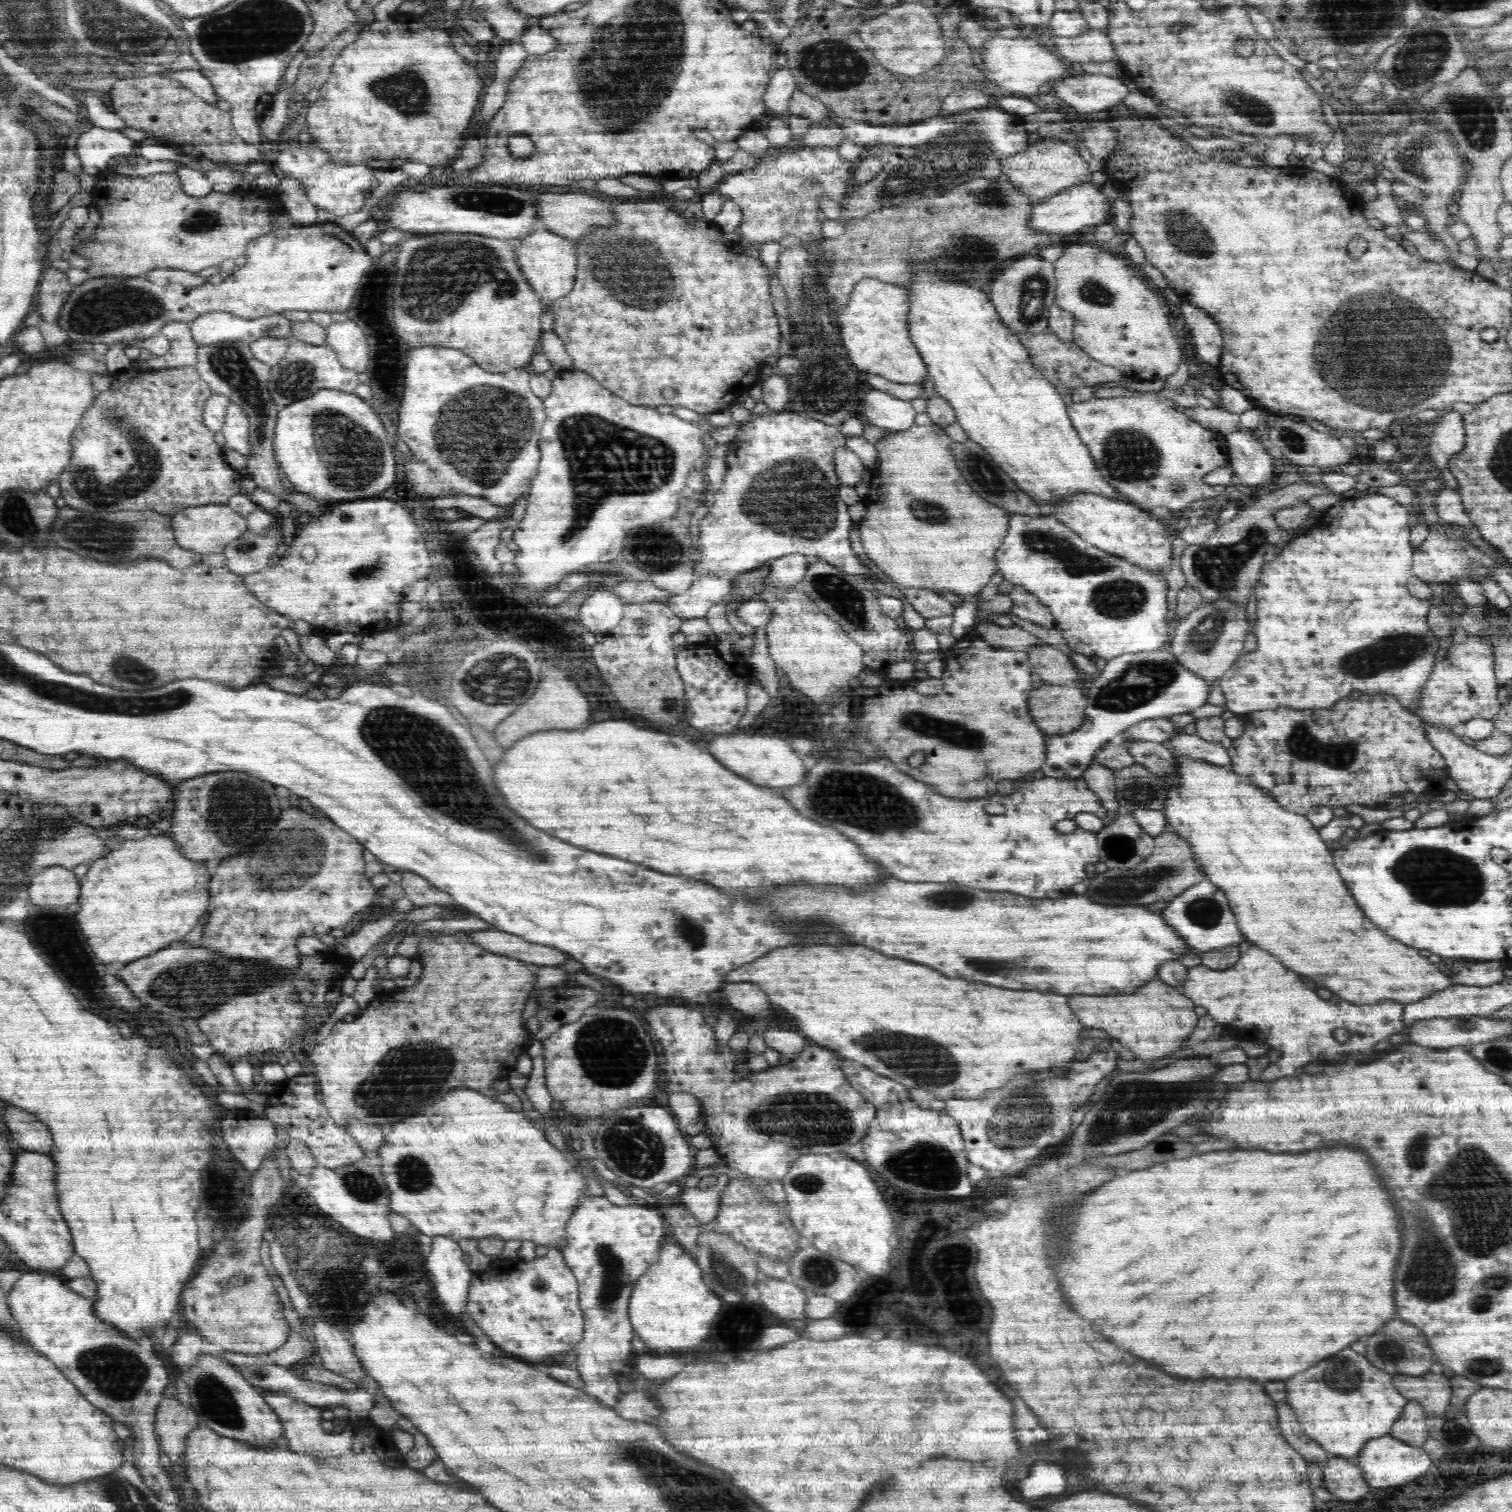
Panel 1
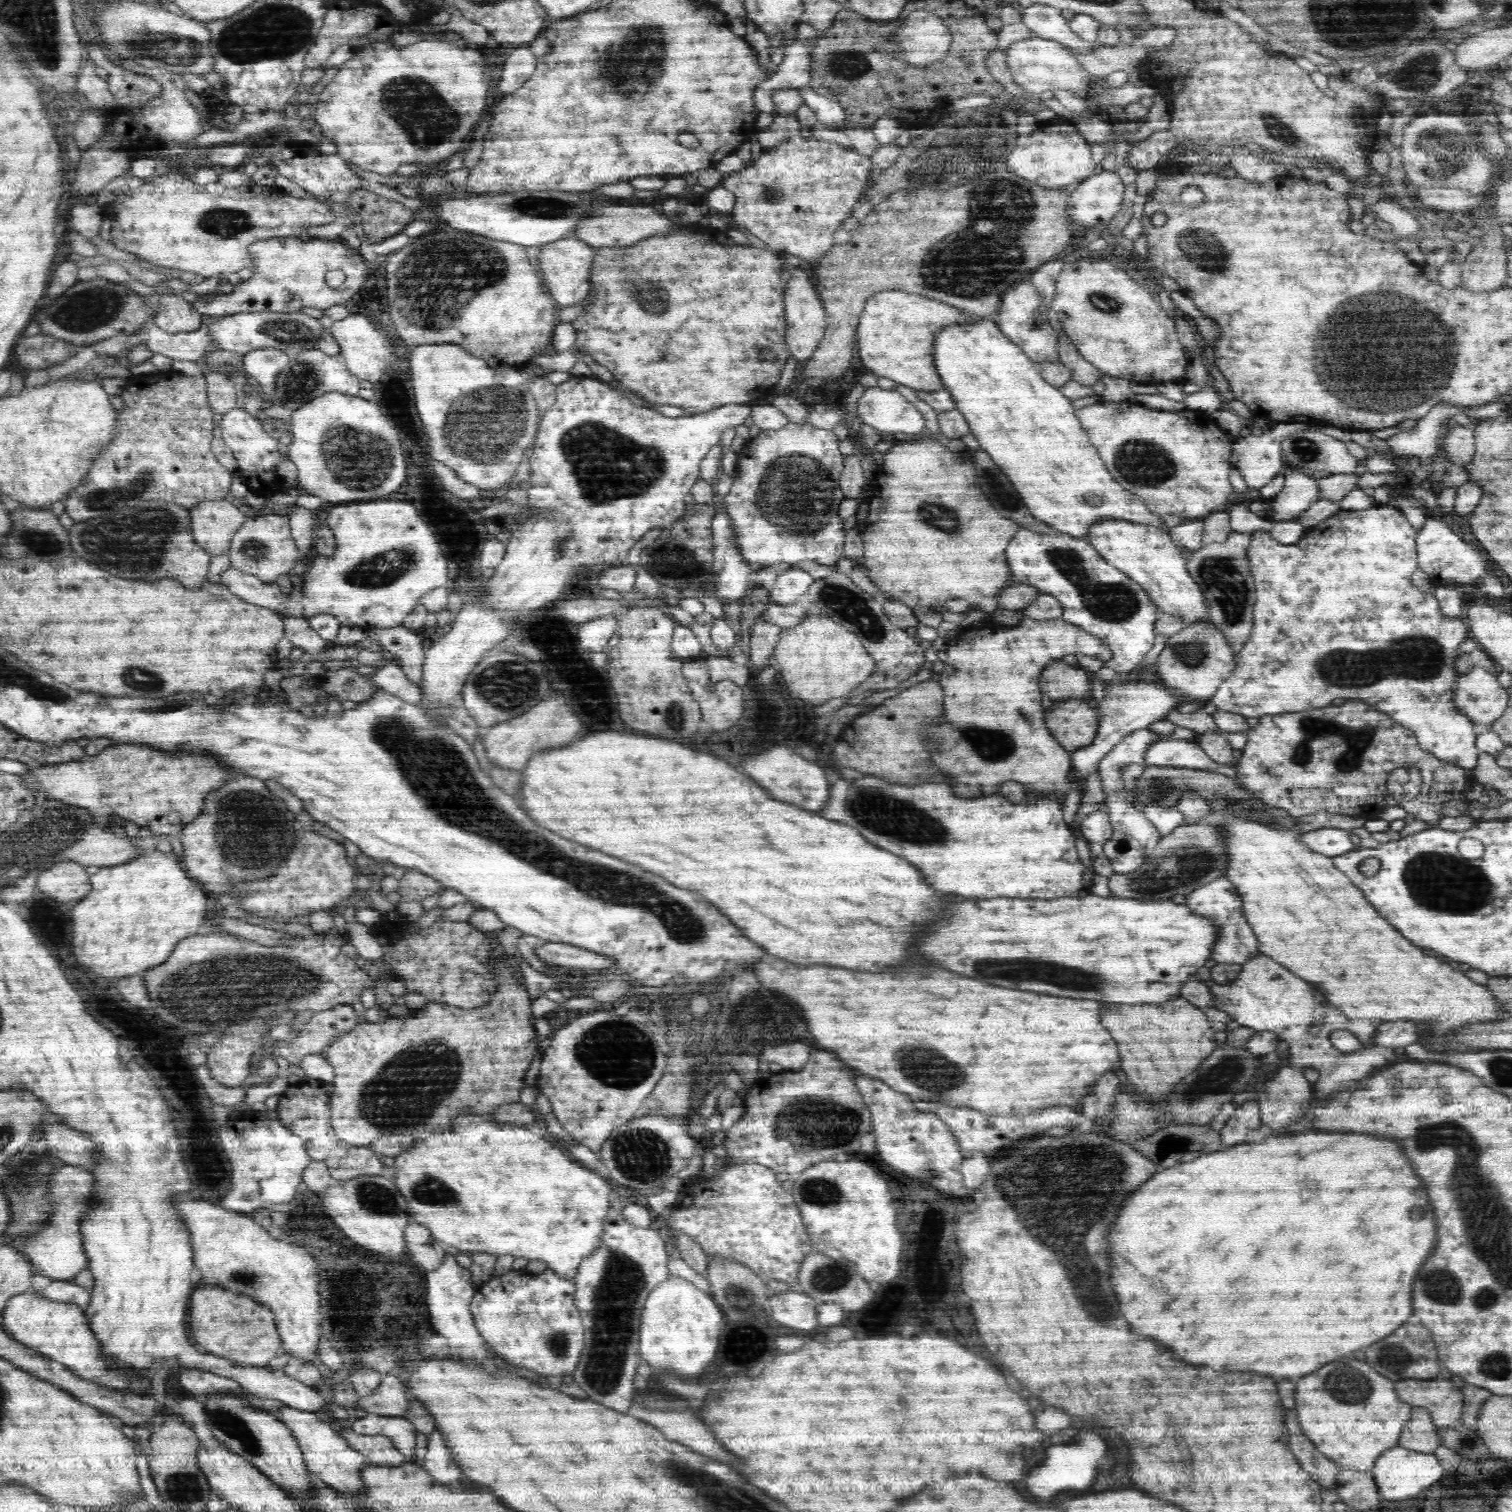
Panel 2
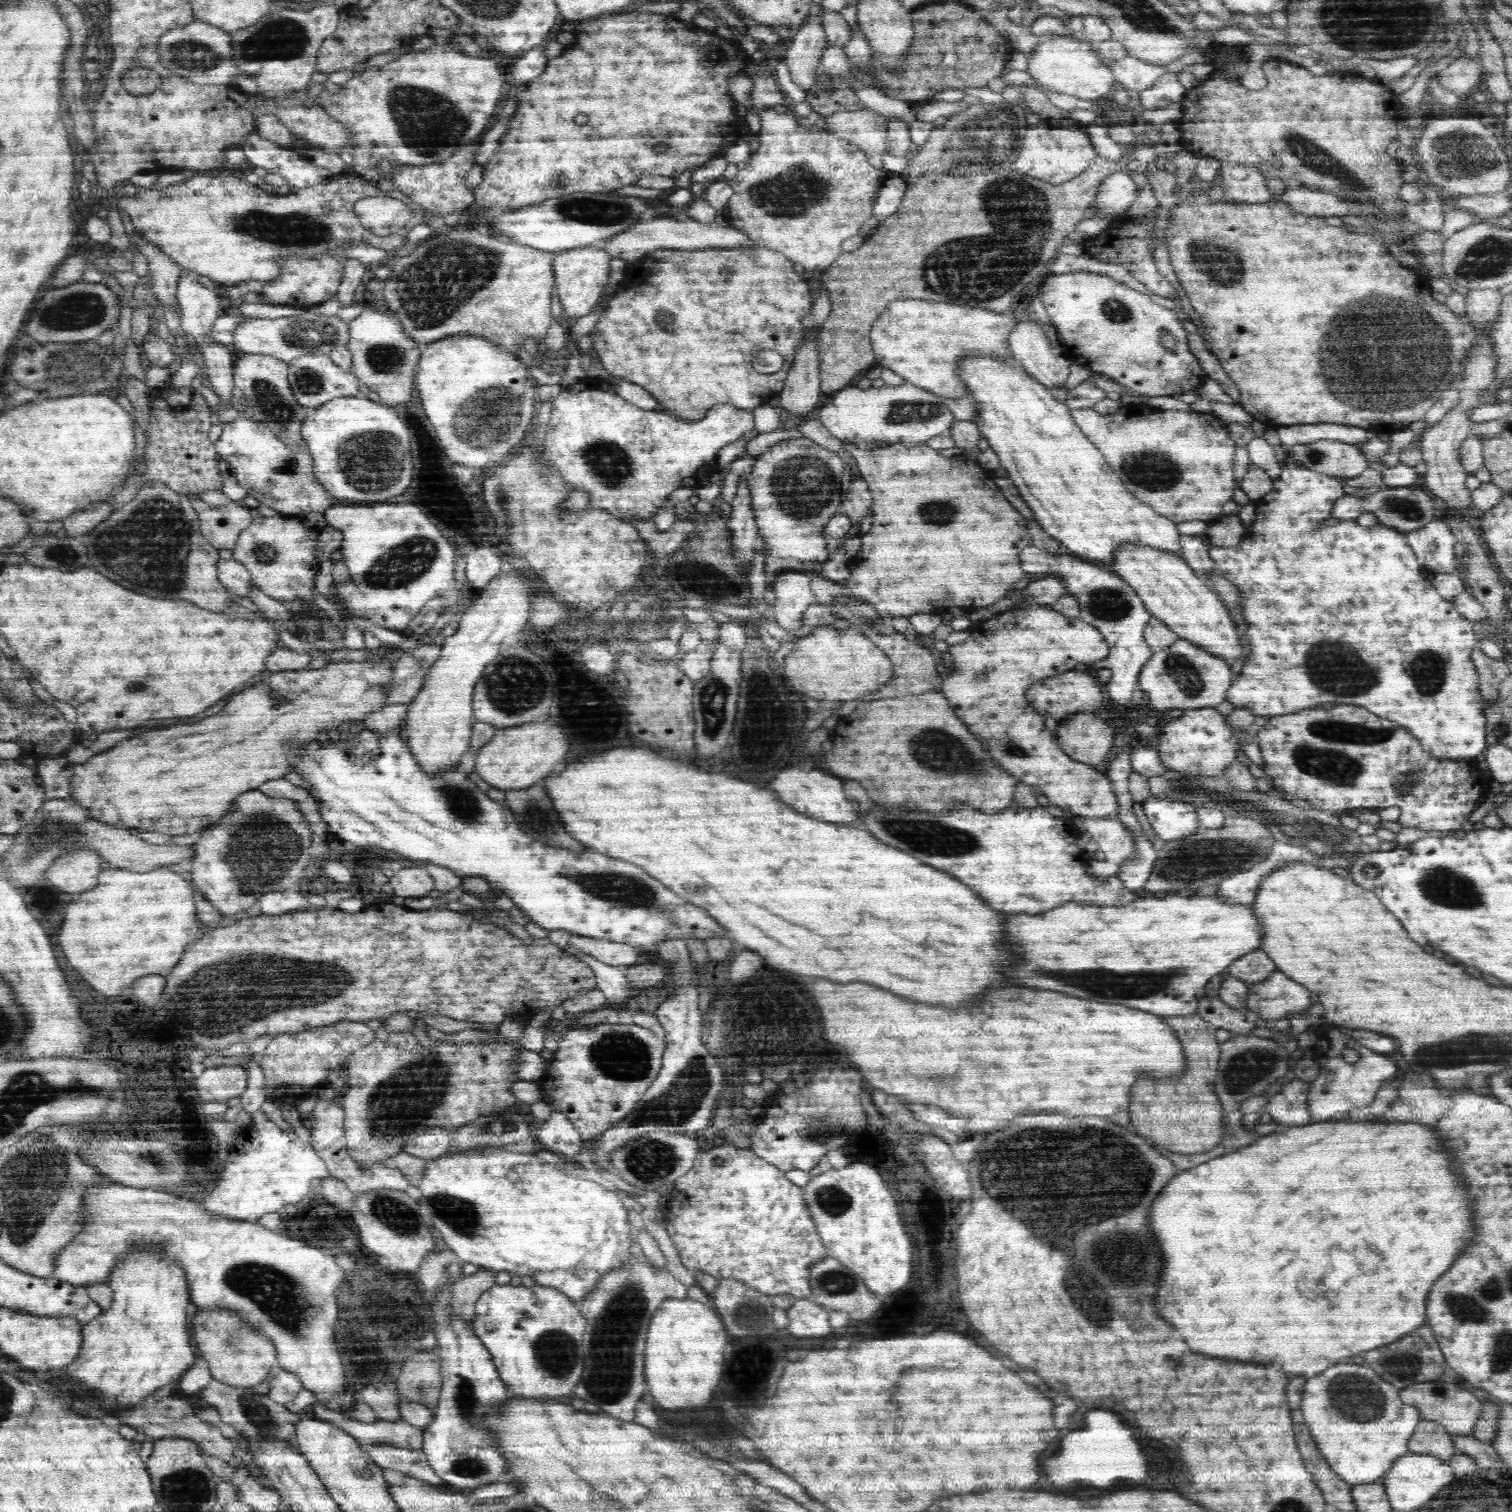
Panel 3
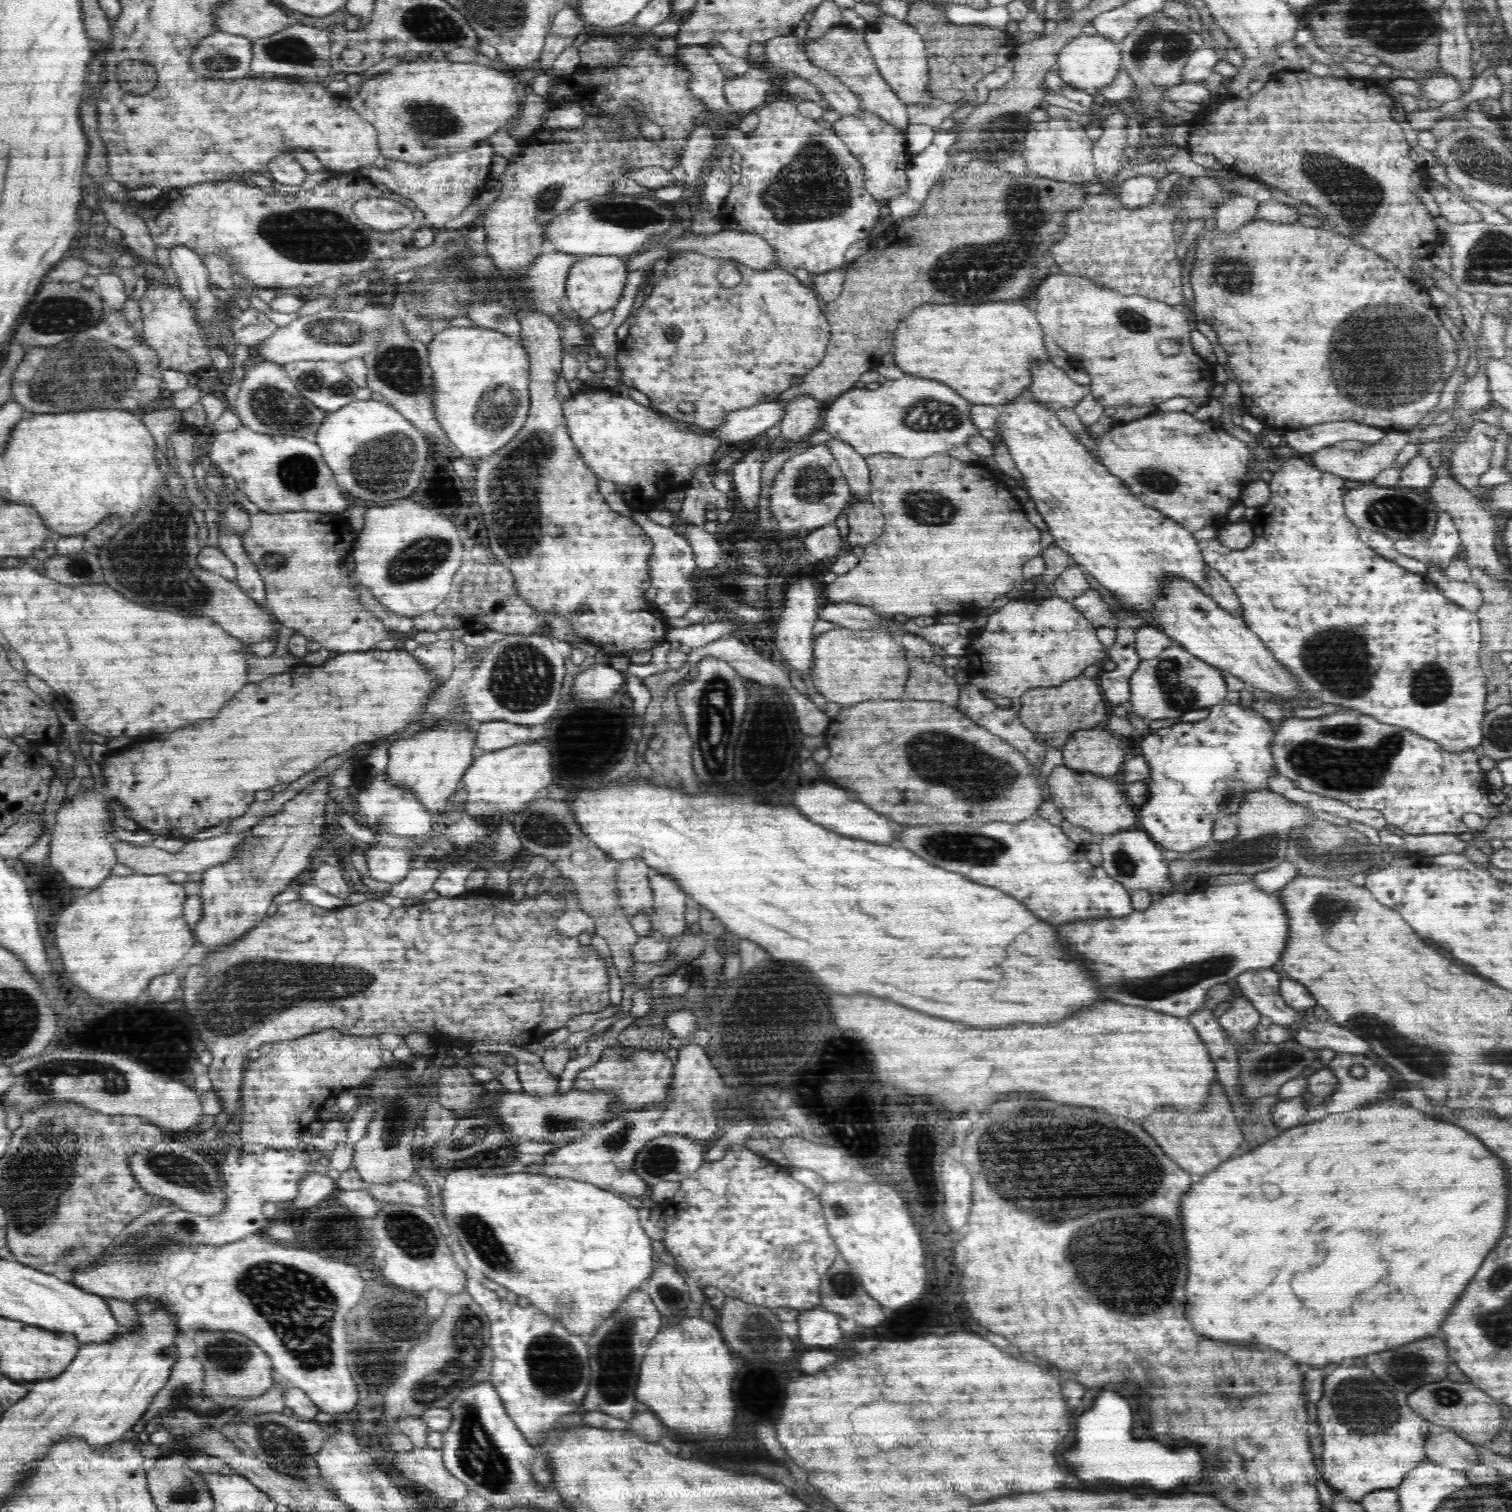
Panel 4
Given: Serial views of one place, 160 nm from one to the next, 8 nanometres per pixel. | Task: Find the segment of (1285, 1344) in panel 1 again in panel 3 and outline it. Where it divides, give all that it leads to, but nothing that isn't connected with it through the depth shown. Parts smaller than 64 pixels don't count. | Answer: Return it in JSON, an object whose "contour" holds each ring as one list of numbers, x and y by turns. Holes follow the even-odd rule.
{"contour":[[1318,1122,1302,1128,1290,1128,1282,1134,1263,1135,1258,1138,1258,1142,1246,1148,1242,1147,1238,1152,1226,1156,1220,1155,1206,1164,1196,1166,1194,1170,1180,1171,1180,1174,1176,1174,1174,1180,1154,1202,1150,1220,1162,1244,1162,1254,1166,1260,1156,1308,1166,1322,1178,1328,1188,1346,1194,1352,1208,1354,1214,1358,1258,1362,1298,1376,1320,1374,1322,1370,1338,1364,1342,1358,1380,1348,1384,1344,1390,1344,1392,1340,1404,1338,1406,1334,1410,1334,1410,1330,1424,1326,1426,1294,1430,1292,1430,1286,1434,1286,1434,1282,1442,1274,1446,1274,1446,1270,1450,1270,1450,1262,1454,1262,1458,1254,1463,1254,1466,1242,1470,1242,1470,1234,1474,1234,1474,1228,1470,1226,1470,1194,1462,1190,1462,1182,1458,1182,1458,1176,1450,1174,1450,1158,1446,1158,1446,1154,1438,1150,1438,1134,1434,1134,1434,1130,1426,1130,1426,1126,1414,1126,1412,1122,1402,1122,1402,1124],[1342,1252,1354,1256,1362,1274,1352,1276,1342,1286,1338,1286,1336,1296,1332,1296,1332,1314,1330,1314,1330,1290,1328,1286,1324,1286,1324,1272,1334,1272,1332,1264,1338,1260,1336,1256,1340,1256],[1378,1308,1380,1310,1392,1308,1394,1316,1390,1320,1378,1320,1374,1318,1374,1310]]}

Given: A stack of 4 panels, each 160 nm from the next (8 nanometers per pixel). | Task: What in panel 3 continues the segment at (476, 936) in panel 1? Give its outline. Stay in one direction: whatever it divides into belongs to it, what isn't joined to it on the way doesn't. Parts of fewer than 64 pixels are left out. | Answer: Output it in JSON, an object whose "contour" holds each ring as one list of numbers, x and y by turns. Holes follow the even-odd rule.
{"contour":[[571,936,568,945,576,947,598,961,608,963,612,966,625,966,630,968,640,960,640,953,632,945,606,940,592,940,592,938,582,938,582,936]]}

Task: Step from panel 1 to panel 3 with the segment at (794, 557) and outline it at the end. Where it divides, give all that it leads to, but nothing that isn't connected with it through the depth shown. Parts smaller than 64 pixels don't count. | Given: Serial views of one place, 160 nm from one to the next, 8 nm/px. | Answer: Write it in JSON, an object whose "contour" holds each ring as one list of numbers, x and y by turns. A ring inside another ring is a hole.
{"contour":[[788,572,776,578,776,584,772,589,776,590,776,604,773,604,772,611,775,621,784,630,796,630,802,628,802,616,810,604,816,603,811,582,813,576,806,572]]}

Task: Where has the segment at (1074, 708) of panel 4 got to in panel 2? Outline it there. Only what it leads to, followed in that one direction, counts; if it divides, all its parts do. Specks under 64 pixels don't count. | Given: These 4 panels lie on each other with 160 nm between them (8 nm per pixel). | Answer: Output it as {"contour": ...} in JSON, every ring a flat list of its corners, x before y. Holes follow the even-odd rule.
{"contour":[[1056,660,1044,668,1039,678,1041,694,1046,694,1052,701,1068,698,1091,699,1092,676,1083,667]]}

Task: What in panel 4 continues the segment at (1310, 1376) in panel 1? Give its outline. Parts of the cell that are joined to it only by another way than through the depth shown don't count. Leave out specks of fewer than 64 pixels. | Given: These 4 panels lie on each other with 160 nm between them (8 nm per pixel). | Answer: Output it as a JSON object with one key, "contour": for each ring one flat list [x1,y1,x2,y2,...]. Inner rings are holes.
{"contour":[[1340,1366,1340,1368,1336,1368,1336,1370,1324,1380,1324,1396,1322,1396,1322,1400,1318,1402,1318,1420,1320,1420,1322,1436,1324,1436,1324,1452,1321,1454,1322,1462,1319,1465,1320,1476,1322,1480,1324,1480,1324,1484,1327,1484,1331,1490,1335,1490,1335,1492,1339,1492,1341,1496,1355,1500,1358,1503,1360,1503,1360,1500,1362,1500,1366,1494,1370,1494,1371,1491,1386,1488,1396,1489,1402,1484,1402,1478,1406,1478,1406,1474,1408,1474,1414,1466,1418,1466,1418,1462,1424,1462,1424,1460,1428,1459,1424,1444,1426,1444,1426,1434,1427,1431,1430,1430,1431,1424,1430,1421,1427,1421,1424,1417,1412,1410,1412,1407,1408,1404,1407,1394,1398,1392,1398,1390,1390,1388,1387,1384,1382,1384,1382,1382,1374,1376,1372,1370,1368,1370,1368,1368,1364,1370,1364,1368,1366,1368,1366,1366,1348,1366,1348,1368,1346,1368,1346,1366]]}

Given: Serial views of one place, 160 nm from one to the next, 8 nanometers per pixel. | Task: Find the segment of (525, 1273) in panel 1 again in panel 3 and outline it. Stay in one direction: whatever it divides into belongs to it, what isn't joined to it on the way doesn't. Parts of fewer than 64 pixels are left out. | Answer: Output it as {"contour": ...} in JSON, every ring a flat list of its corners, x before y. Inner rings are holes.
{"contour":[[494,1286,484,1292,475,1304,474,1333,490,1350,502,1382,518,1398,538,1398,554,1400,560,1396,570,1396,578,1384,584,1370,583,1333,587,1326,578,1304,554,1288,534,1286]]}

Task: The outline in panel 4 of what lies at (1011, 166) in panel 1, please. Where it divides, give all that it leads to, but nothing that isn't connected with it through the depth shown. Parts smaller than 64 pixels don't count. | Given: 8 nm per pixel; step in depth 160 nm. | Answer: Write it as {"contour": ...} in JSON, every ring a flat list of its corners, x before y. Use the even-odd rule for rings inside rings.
{"contour":[[1060,118,1045,122,1030,121,1024,144,1022,160,1026,168,1038,176,1060,182,1088,182,1096,174,1092,157,1094,143,1090,141,1086,128,1078,122]]}

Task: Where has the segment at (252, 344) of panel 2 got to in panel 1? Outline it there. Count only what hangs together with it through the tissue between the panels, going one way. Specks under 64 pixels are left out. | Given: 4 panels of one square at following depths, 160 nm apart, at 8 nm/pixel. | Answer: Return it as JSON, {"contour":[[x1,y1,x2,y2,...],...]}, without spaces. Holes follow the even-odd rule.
{"contour":[[210,312,189,324,194,342,200,346,241,340,252,343,264,334,273,333,292,342,292,322,282,314,267,315,258,319,237,318,234,314]]}

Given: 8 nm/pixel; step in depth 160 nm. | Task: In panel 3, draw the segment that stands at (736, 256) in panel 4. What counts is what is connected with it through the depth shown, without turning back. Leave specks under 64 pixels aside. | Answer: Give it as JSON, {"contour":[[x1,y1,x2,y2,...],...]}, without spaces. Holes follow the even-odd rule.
{"contour":[[654,217,648,222,636,222,634,226,627,227,620,234,614,234,614,238,608,238,603,243,604,250,612,258,621,258,627,262,638,262,646,254,654,250,676,249,676,250,706,250,706,248,735,248,754,247,750,238,741,230,730,226,722,227,718,223,700,223,688,218,684,222,678,222,673,218]]}

